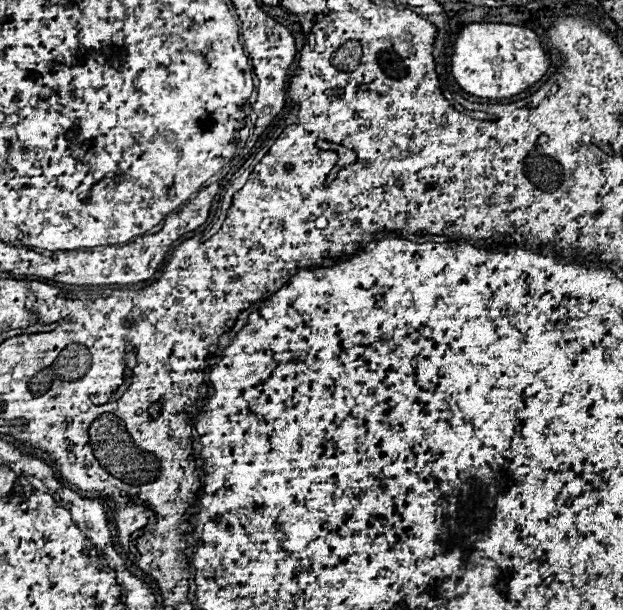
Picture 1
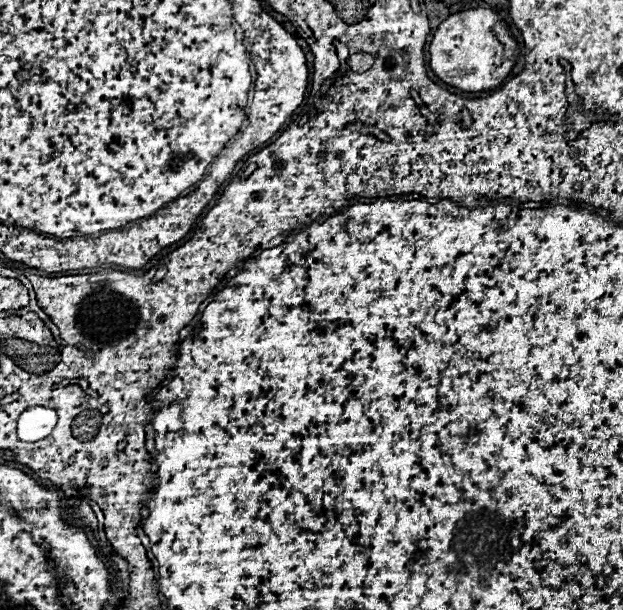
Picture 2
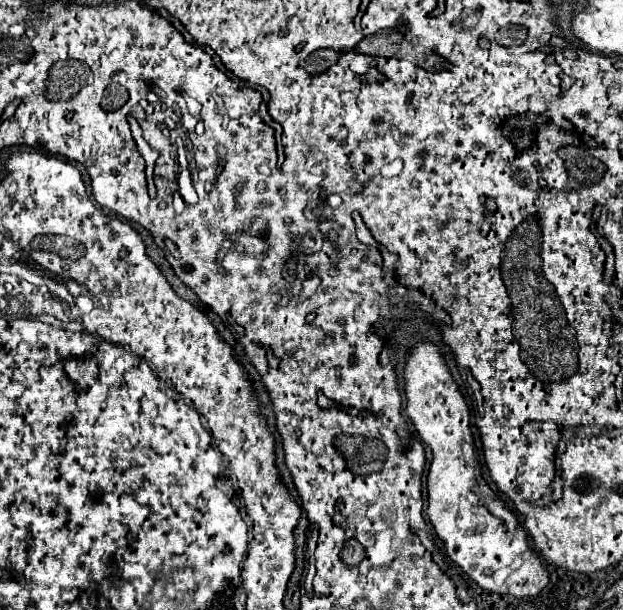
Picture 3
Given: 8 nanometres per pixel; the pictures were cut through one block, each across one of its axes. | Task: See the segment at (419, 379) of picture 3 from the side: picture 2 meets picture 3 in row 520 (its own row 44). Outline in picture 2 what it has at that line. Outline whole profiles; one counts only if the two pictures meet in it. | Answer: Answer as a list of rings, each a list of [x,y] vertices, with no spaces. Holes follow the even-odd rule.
[[[486,8],[464,10],[448,16],[438,26],[430,42],[430,68],[436,72],[436,76],[464,92],[490,92],[498,88],[514,66],[514,60],[502,60],[504,50],[492,30],[498,20],[500,16]]]

